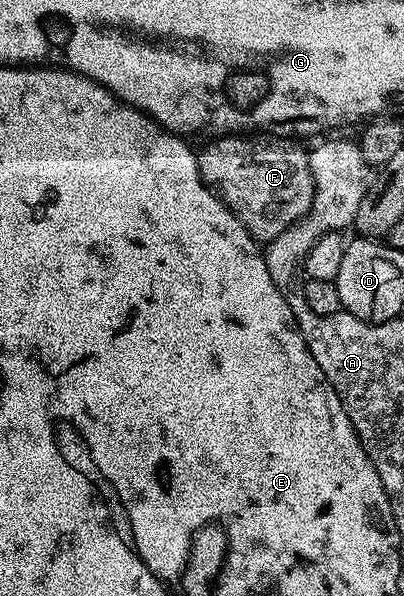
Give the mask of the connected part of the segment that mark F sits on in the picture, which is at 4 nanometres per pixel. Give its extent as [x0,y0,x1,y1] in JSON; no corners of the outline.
[197,136,314,244]

